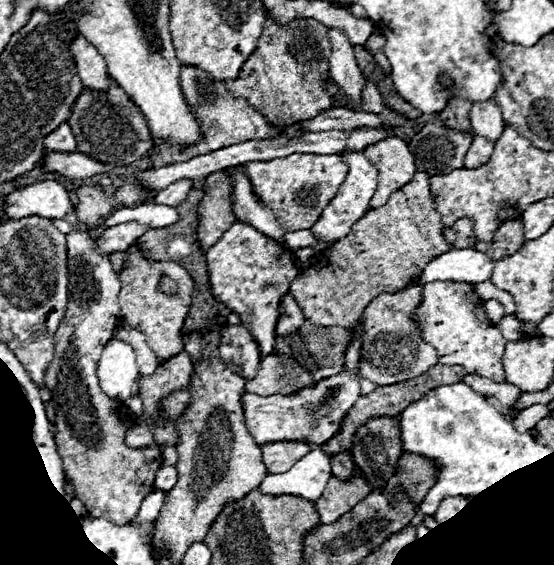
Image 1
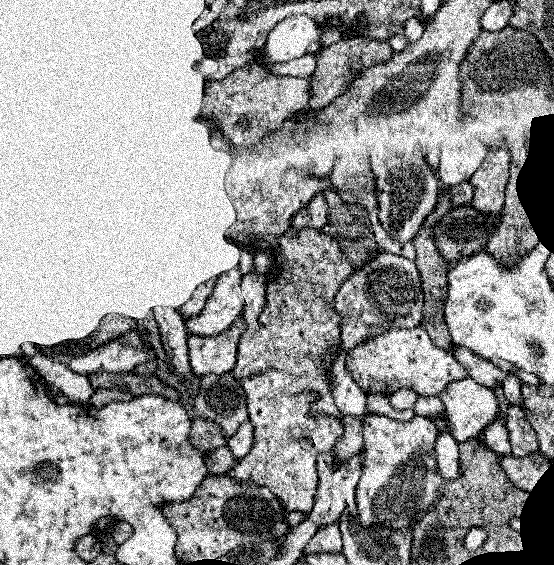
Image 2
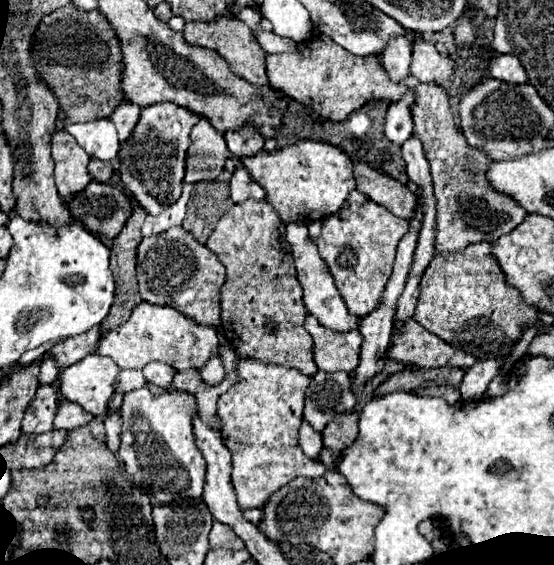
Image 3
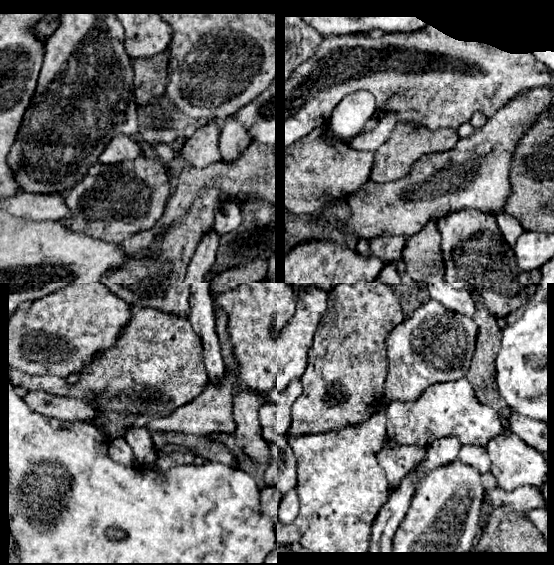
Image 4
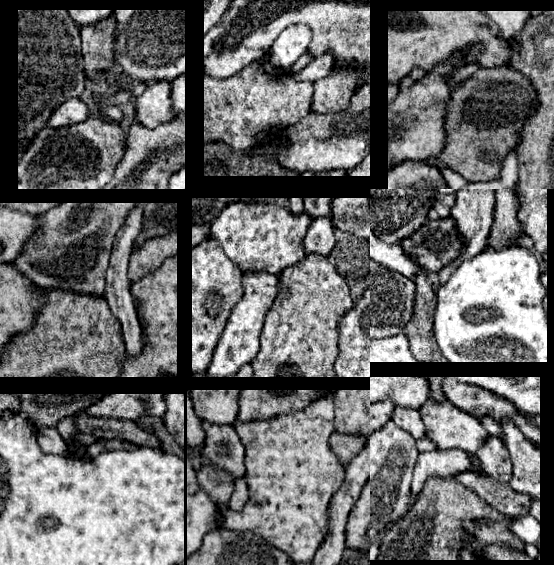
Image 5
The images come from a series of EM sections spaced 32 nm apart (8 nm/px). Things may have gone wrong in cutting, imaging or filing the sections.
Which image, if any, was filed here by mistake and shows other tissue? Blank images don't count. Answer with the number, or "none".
none

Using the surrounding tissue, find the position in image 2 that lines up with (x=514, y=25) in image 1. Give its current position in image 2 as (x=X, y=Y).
(x=149, y=528)

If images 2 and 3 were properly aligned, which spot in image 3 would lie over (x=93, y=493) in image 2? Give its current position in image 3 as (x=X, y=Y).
(x=457, y=489)

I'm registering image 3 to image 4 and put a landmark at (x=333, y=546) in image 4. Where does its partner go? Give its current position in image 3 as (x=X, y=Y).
(x=263, y=477)

